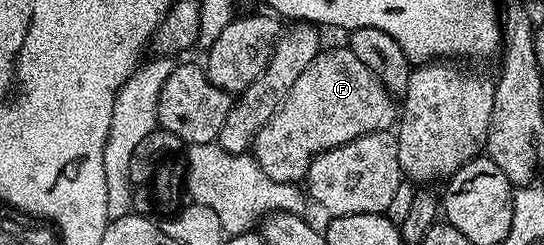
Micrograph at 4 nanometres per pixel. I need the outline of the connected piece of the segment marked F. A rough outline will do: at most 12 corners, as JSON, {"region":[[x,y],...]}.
{"region":[[347,45],[321,50],[257,132],[266,177],[397,119]]}

